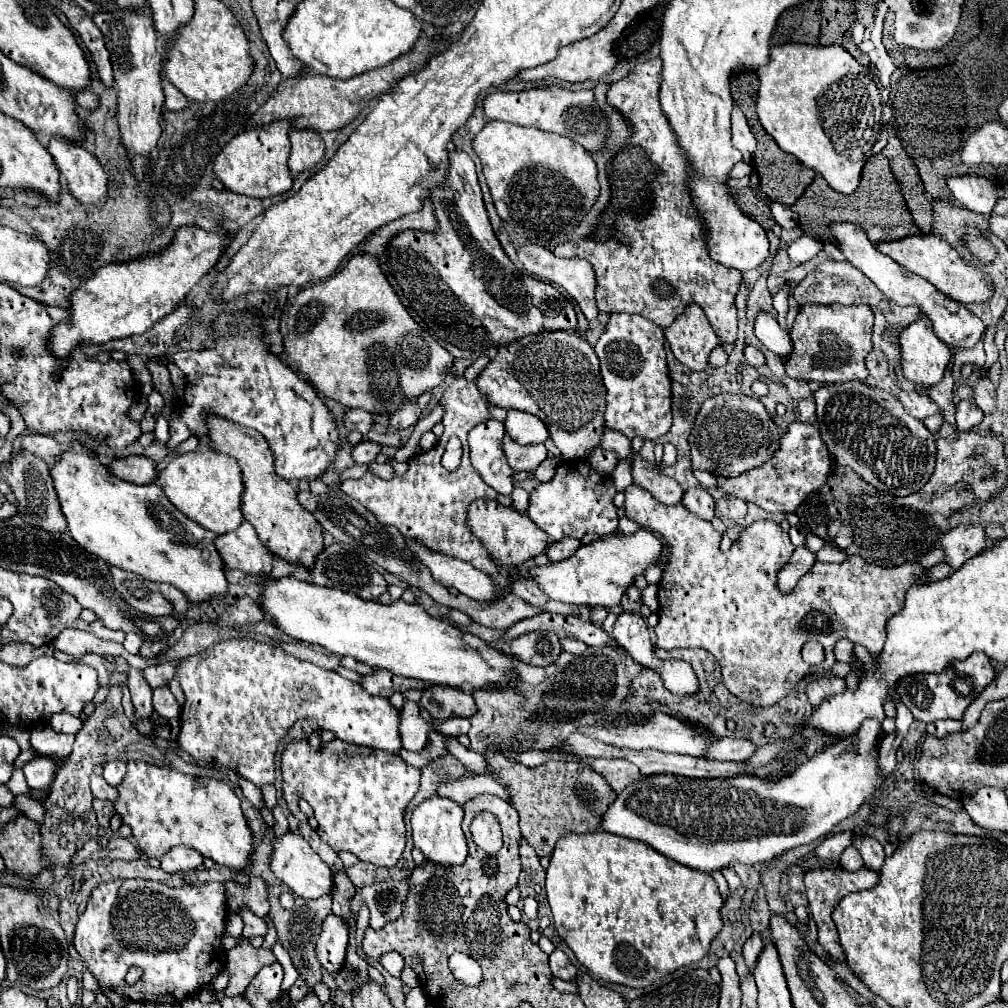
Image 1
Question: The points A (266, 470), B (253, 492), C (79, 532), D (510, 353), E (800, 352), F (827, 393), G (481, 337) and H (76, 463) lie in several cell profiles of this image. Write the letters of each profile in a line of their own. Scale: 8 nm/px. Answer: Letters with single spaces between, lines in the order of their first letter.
A B
C H
D
E
F
G

